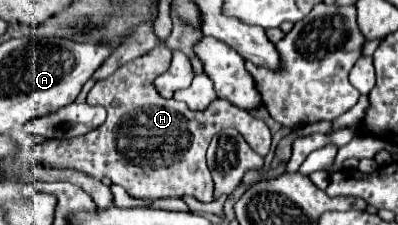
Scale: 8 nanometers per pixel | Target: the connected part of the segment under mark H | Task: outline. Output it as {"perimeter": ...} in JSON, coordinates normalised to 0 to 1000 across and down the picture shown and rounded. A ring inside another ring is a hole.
{"perimeter":[[[392,209],[387,227],[307,289],[271,351],[246,360],[221,413],[221,458],[266,476],[271,529],[216,600],[131,618],[141,627],[136,671],[116,662],[116,636],[101,644],[106,671],[95,680],[95,716],[116,742],[206,760],[236,796],[276,787],[281,813],[307,822],[332,876],[352,884],[487,867],[503,893],[533,893],[538,831],[518,742],[518,662],[543,582],[568,564],[598,573],[618,636],[668,698],[683,591],[658,529],[643,529],[623,493],[608,493],[558,440],[538,440],[513,493],[482,493],[457,449],[397,422],[387,396],[387,342],[412,324],[407,227],[422,218]]]}

